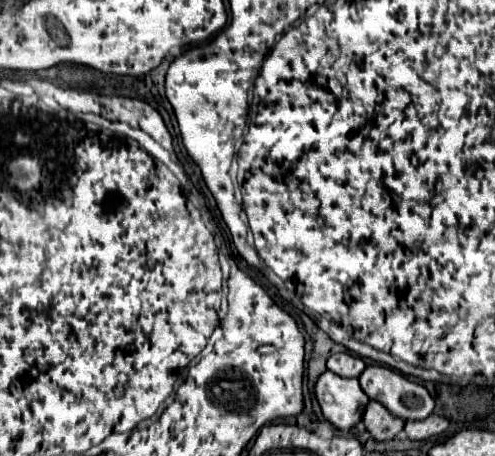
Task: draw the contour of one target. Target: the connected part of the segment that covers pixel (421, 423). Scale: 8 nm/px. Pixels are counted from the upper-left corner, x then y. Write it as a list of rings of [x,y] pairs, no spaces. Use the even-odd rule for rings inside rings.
[[[431,414],[427,416],[425,420],[417,420],[417,422],[405,422],[405,436],[409,440],[427,440],[435,434],[441,434],[449,428],[449,420],[443,418],[443,416],[437,416],[437,414]]]

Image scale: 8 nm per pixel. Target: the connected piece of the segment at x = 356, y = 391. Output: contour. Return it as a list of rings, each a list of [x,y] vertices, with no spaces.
[[[329,370],[319,376],[315,384],[315,398],[325,420],[329,420],[337,430],[351,430],[357,422],[361,422],[363,406],[369,402],[357,378],[341,378]]]

